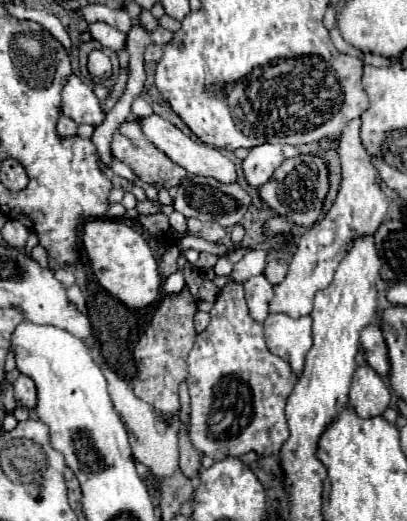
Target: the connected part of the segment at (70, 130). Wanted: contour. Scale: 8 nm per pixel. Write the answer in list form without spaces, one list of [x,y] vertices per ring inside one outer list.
[[[60,115],[58,119],[58,135],[62,137],[72,137],[76,135],[76,129],[78,129],[78,123],[66,115]]]

